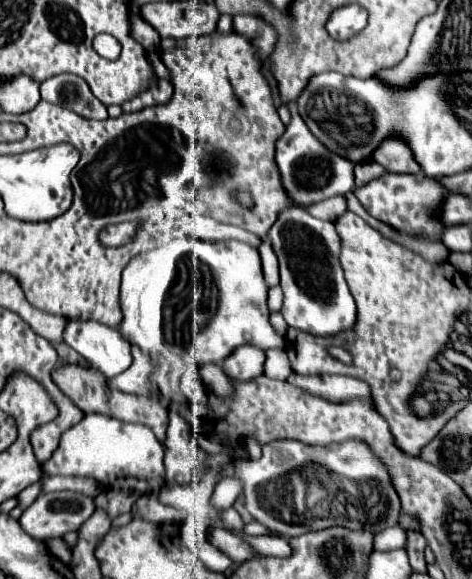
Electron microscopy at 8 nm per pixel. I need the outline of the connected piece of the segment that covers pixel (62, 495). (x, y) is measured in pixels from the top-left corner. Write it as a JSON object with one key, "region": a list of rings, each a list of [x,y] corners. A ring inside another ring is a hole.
{"region":[[[59,491],[59,493],[41,493],[37,499],[24,510],[19,519],[23,530],[41,541],[49,537],[63,537],[69,531],[77,531],[95,511],[93,497],[85,497],[75,491]]]}

